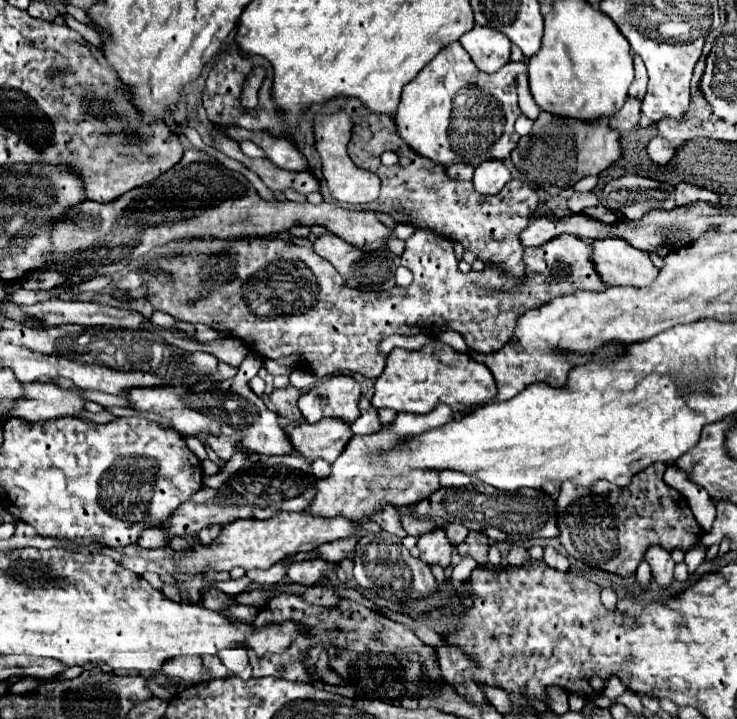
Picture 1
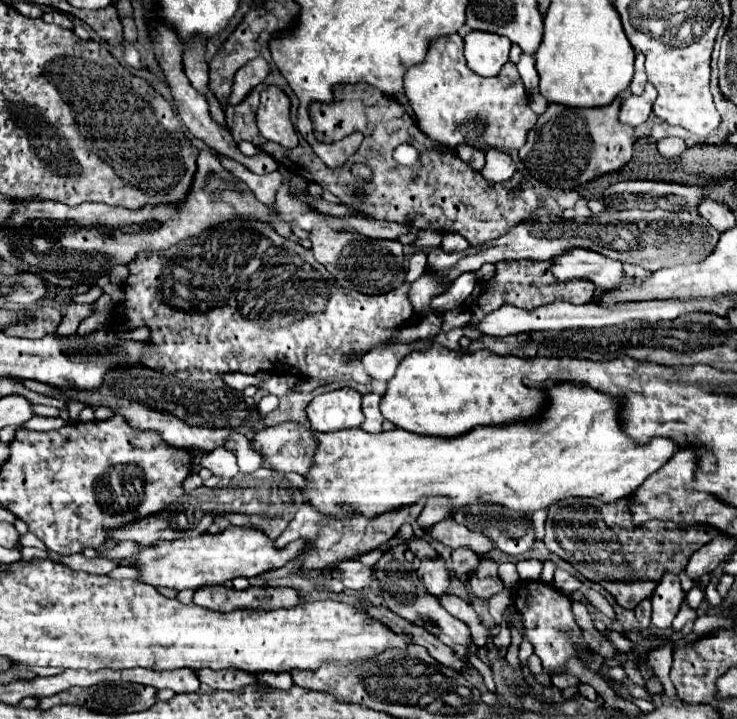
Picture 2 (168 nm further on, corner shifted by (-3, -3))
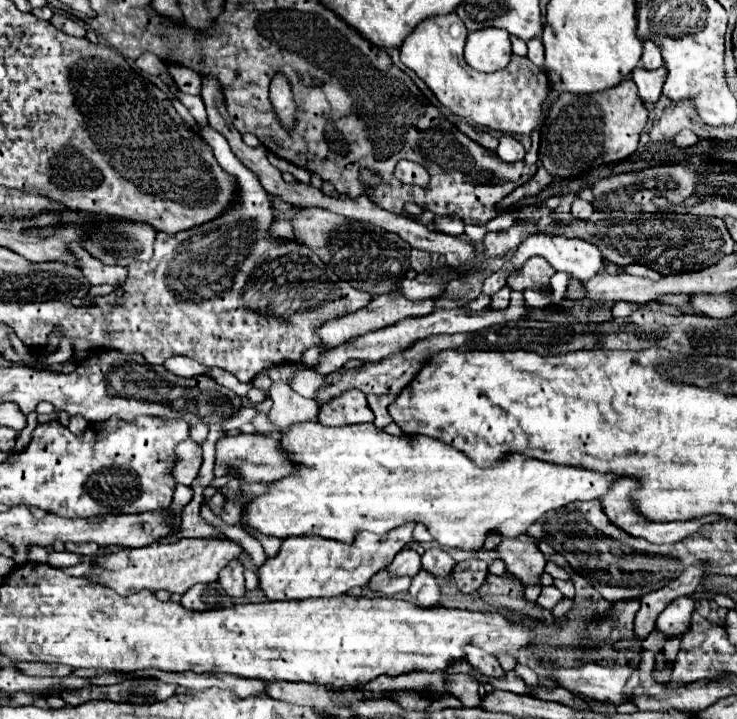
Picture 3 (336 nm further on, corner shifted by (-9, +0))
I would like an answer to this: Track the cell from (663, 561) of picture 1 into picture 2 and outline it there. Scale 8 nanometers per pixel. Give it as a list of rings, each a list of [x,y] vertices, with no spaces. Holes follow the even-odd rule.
[[[665,571],[661,581],[657,583],[655,591],[653,591],[653,625],[657,629],[669,629],[679,607],[683,601],[683,589],[679,585],[679,577],[671,571]]]

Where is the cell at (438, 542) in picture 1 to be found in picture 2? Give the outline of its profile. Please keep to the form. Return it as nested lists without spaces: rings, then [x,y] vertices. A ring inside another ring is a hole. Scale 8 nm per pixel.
[[[437,555],[435,559],[429,559],[429,557],[423,559],[417,573],[423,579],[429,593],[443,595],[447,591],[447,587],[449,587],[449,571],[447,571],[445,561],[443,561],[441,555]]]

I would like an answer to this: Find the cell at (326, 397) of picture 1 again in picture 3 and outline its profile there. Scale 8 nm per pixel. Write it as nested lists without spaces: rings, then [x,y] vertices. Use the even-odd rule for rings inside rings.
[[[349,390],[341,398],[329,402],[329,406],[321,406],[319,422],[323,426],[349,426],[361,422],[373,422],[373,412],[367,404],[365,394],[359,390]]]

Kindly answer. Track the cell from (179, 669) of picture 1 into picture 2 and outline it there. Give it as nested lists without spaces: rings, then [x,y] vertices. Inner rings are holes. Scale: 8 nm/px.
[[[197,669],[195,671],[197,679],[213,689],[227,689],[227,691],[235,691],[241,689],[245,685],[253,685],[259,683],[255,679],[255,675],[251,673],[243,673],[239,669],[221,669],[221,671],[213,671],[213,669]]]

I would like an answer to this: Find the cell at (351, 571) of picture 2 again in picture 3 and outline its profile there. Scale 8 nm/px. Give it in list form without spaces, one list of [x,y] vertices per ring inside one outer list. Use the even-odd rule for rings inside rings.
[[[401,550],[395,558],[395,562],[391,562],[391,566],[387,566],[387,570],[395,576],[415,576],[421,570],[421,556],[415,550]]]

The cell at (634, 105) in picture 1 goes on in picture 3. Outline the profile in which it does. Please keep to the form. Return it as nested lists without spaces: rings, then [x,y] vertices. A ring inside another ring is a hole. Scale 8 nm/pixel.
[[[661,66],[657,70],[645,70],[645,68],[635,68],[633,70],[633,82],[639,88],[639,96],[643,102],[657,102],[661,96],[661,88],[667,76],[667,68]]]

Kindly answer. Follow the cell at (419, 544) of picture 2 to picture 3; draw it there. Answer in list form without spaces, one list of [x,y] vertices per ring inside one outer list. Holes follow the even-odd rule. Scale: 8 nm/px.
[[[431,548],[423,554],[423,570],[427,570],[429,574],[433,574],[435,578],[449,578],[455,566],[455,560],[447,554],[447,564],[443,564],[443,550],[439,548]]]

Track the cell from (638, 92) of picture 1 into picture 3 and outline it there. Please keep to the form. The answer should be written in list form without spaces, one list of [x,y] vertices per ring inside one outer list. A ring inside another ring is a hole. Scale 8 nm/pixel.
[[[645,40],[643,42],[643,58],[641,58],[641,66],[643,68],[659,68],[663,64],[661,58],[661,50],[653,44],[653,40]]]

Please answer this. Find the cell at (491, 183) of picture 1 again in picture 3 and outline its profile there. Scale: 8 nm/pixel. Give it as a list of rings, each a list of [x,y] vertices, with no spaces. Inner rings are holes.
[[[503,134],[503,136],[499,138],[497,156],[499,156],[503,162],[519,162],[519,160],[523,160],[523,156],[525,156],[525,148],[523,148],[523,144],[521,144],[515,136]]]

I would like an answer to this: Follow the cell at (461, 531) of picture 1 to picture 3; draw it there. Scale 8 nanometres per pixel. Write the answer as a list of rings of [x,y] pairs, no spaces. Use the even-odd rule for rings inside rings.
[[[467,558],[463,562],[457,562],[457,566],[453,570],[453,578],[455,578],[457,588],[463,594],[471,594],[471,592],[479,590],[479,586],[485,582],[487,564],[479,558]]]

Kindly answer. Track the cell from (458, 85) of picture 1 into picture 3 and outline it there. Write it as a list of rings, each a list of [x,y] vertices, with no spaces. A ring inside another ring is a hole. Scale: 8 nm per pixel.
[[[457,14],[429,16],[417,24],[413,32],[401,44],[401,62],[411,68],[433,90],[437,100],[453,114],[465,120],[473,120],[479,126],[503,134],[531,134],[543,120],[541,104],[551,92],[545,70],[537,68],[529,58],[513,56],[507,68],[481,74],[467,66],[463,60],[463,44],[467,38],[465,24]]]

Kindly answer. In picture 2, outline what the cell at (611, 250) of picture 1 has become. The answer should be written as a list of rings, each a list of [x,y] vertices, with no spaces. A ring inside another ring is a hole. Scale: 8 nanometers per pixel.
[[[571,249],[565,255],[553,259],[553,275],[559,281],[569,279],[587,279],[603,289],[603,285],[611,287],[615,281],[623,281],[623,269],[619,261],[603,257],[591,249]]]

